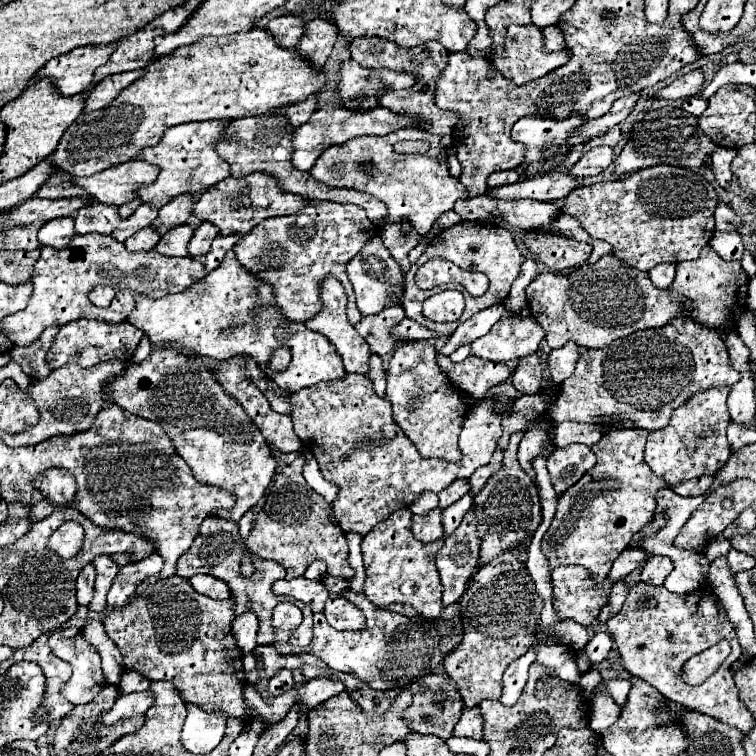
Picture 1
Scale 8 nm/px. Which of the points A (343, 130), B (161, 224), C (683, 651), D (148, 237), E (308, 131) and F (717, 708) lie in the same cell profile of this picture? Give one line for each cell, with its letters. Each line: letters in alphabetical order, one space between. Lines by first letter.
A E
B
C F
D

